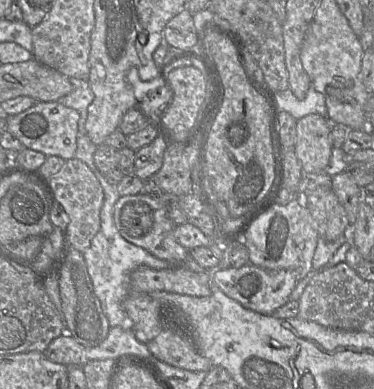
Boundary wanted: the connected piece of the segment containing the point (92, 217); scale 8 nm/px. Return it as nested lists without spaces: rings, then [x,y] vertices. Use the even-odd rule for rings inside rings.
[[[72,158],[66,160],[62,168],[49,179],[57,202],[59,202],[68,214],[70,222],[64,232],[67,246],[75,248],[83,253],[91,244],[93,237],[100,230],[100,212],[104,202],[102,186],[91,169],[83,161]]]

